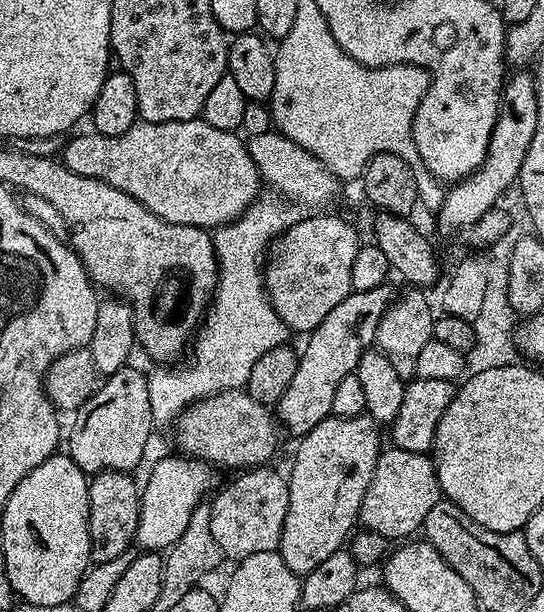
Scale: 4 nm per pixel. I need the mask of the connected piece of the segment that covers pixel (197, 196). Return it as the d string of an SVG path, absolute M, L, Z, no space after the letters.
M201 118L182 122L138 120L123 136L88 133L66 141L59 155L65 167L127 192L127 196L171 224L212 231L235 221L262 193L261 173L246 139L232 130L211 128Z

